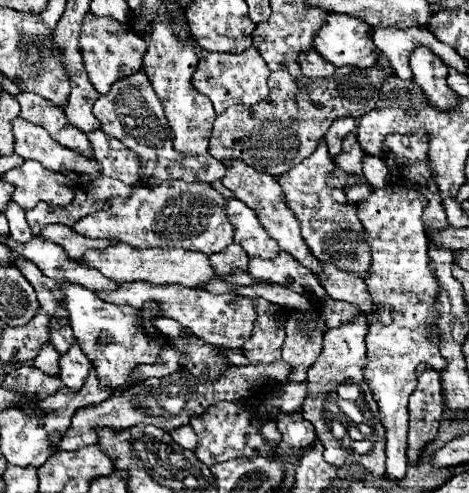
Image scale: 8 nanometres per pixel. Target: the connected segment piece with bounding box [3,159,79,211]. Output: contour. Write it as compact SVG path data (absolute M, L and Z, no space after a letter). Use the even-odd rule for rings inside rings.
M31 159L23 161L21 167L15 167L3 175L5 181L15 185L13 201L25 211L35 207L39 201L55 203L59 207L71 203L79 188L71 179L62 173L45 171L41 163Z

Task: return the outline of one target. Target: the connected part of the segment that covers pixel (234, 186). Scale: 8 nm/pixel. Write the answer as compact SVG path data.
M235 159L235 163L231 163L231 165L227 167L227 173L225 173L225 177L221 179L221 183L223 183L227 189L231 189L233 195L235 195L239 201L243 201L247 207L251 207L251 209L257 213L257 217L259 217L263 229L269 231L269 235L279 243L279 247L283 247L283 251L291 253L301 265L309 267L313 273L317 273L317 271L321 269L319 263L317 263L317 259L311 255L311 251L307 249L307 245L305 245L305 241L303 241L303 237L301 237L299 223L297 223L295 215L293 215L293 213L289 211L289 207L285 205L285 197L283 197L283 191L281 191L281 187L279 187L279 183L277 183L271 175L267 175L267 173L263 173L263 171L255 171L253 167L249 167L249 165L243 163L241 159L239 159L239 161Z

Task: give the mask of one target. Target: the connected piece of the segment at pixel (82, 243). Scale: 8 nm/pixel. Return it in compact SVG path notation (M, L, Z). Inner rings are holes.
M49 225L49 227L45 227L45 229L41 231L41 235L43 235L45 239L53 241L53 243L59 243L59 245L65 249L65 253L67 253L71 259L75 259L75 261L81 261L83 255L85 255L85 251L91 251L91 249L95 249L95 251L105 251L107 247L117 245L115 239L87 239L87 237L75 233L75 231L73 231L71 227L67 227L67 225Z

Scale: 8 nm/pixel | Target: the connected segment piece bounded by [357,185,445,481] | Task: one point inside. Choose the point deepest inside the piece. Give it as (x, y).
(403, 333)

